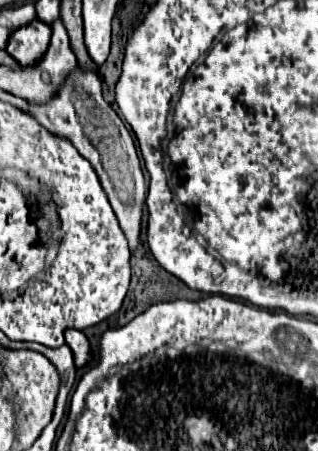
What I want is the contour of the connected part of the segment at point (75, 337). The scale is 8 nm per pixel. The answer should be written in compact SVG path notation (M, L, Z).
M67 329L65 331L65 341L73 351L75 365L83 367L87 363L87 359L89 359L89 341L87 341L87 337L77 329Z

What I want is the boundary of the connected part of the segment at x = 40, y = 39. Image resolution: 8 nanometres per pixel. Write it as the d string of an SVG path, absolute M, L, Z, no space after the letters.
M33 19L27 25L17 27L7 41L5 51L17 59L17 63L35 63L43 51L47 51L47 43L51 37L51 27L39 19Z

